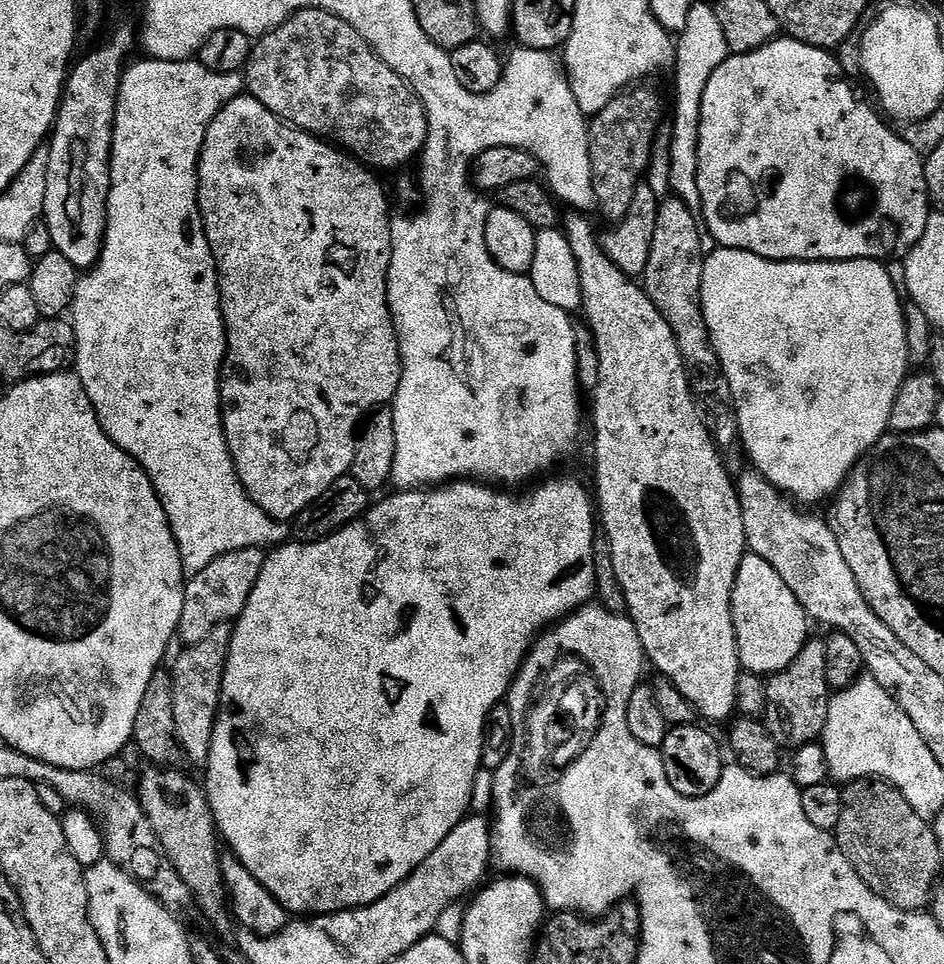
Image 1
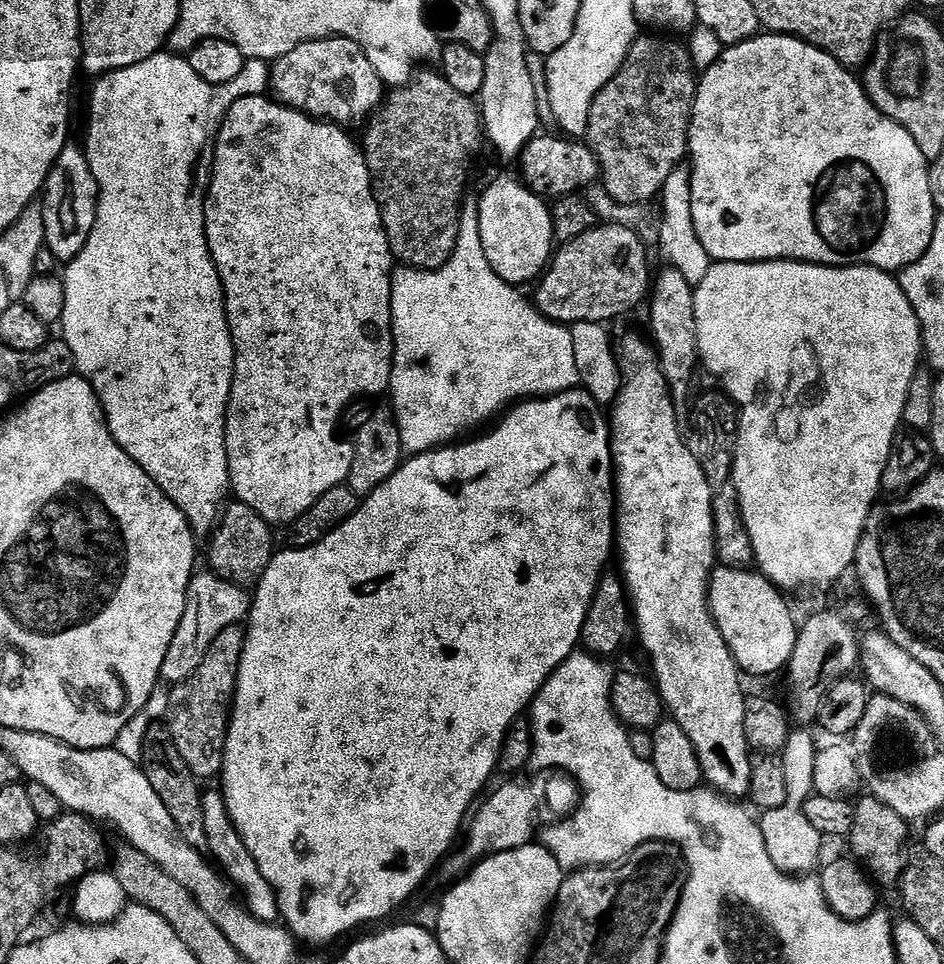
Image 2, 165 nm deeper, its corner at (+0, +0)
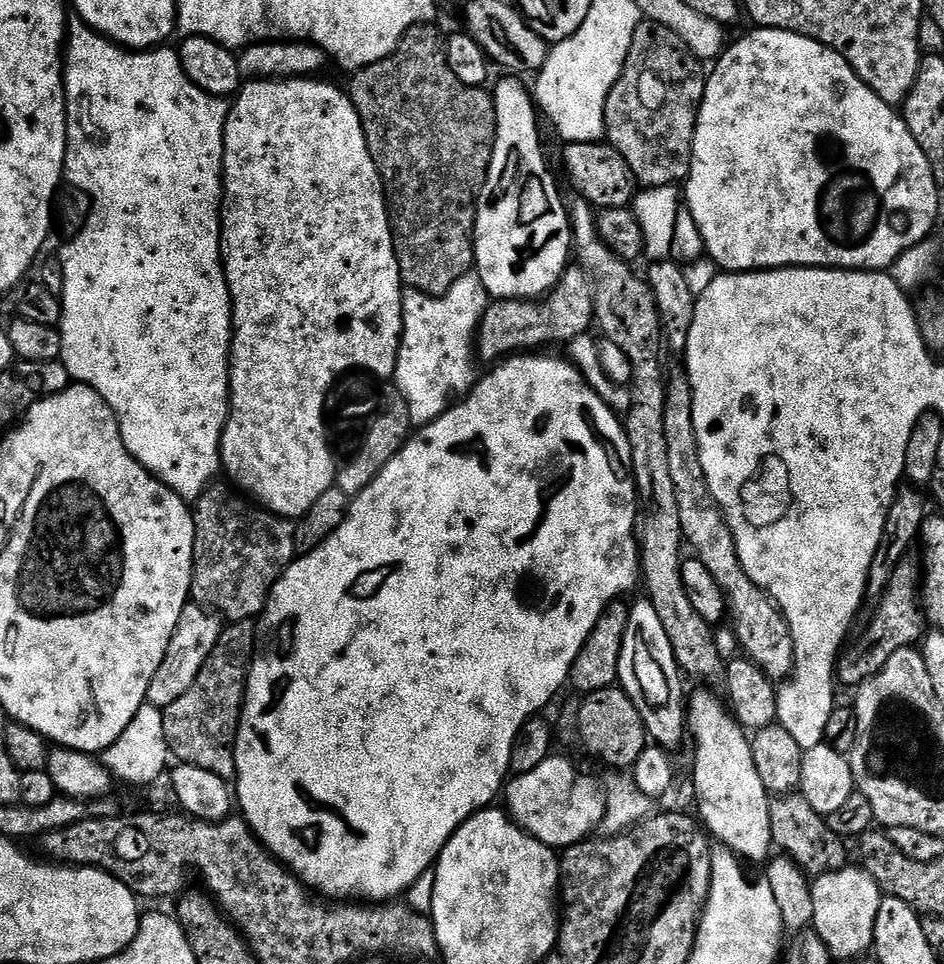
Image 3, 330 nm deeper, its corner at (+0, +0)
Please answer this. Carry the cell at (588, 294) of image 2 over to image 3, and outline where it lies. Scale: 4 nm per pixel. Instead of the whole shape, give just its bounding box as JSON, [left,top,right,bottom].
[474,266,593,362]

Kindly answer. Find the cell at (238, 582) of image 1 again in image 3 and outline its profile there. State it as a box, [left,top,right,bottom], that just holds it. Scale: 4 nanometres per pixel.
[147,602,225,710]

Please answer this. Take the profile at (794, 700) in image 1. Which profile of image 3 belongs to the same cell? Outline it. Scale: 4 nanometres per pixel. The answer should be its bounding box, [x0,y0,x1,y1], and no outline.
[838,558,926,686]

